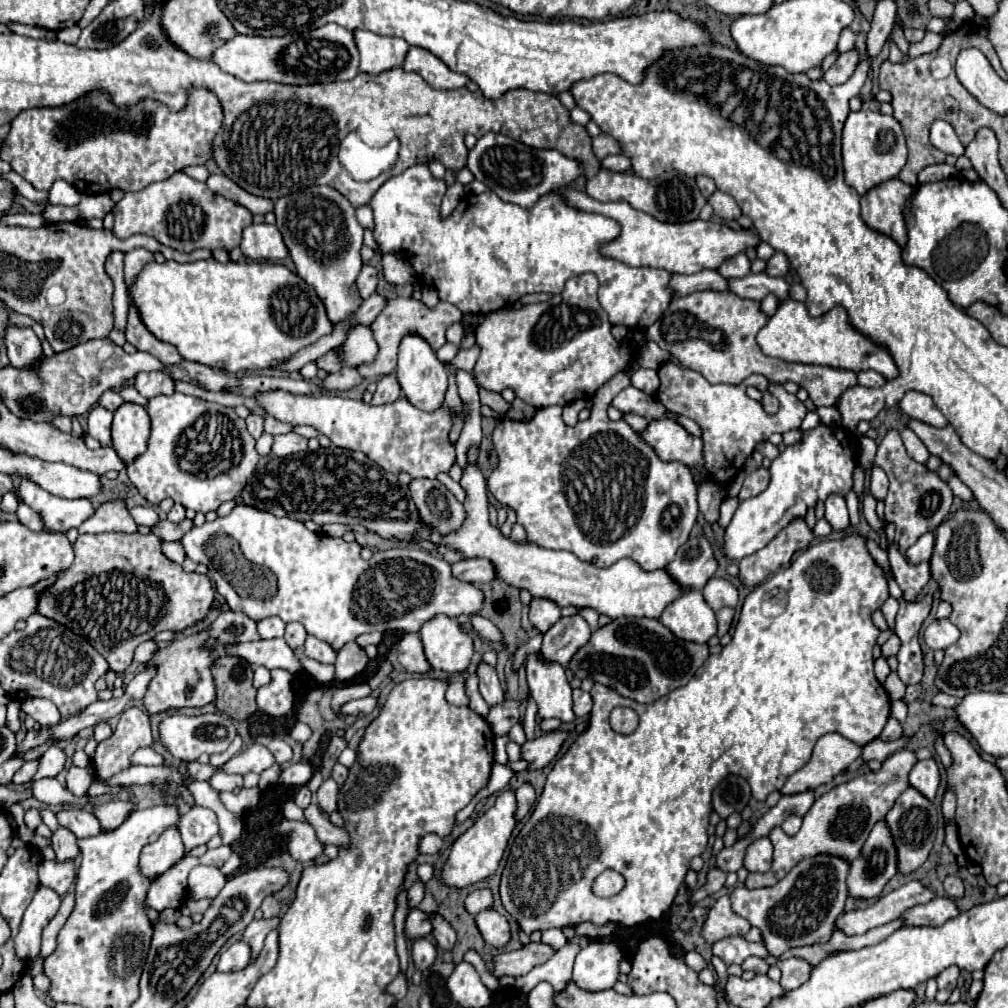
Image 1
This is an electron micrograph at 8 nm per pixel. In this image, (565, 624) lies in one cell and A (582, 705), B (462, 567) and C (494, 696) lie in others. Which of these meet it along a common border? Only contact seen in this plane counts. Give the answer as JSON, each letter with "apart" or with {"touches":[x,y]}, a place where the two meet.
{"A":"apart","B":"apart","C":"apart"}

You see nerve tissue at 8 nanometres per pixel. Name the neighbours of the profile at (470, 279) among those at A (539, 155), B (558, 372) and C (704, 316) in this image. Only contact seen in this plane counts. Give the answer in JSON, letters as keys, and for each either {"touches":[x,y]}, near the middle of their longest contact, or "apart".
{"A":{"touches":[516,202]},"B":{"touches":[596,292]},"C":{"touches":[661,315]}}

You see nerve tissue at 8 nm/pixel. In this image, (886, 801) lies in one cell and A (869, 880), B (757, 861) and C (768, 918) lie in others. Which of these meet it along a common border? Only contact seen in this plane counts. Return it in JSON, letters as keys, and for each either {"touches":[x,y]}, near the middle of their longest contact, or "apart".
{"A":{"touches":[866,838]},"B":{"touches":[771,861]},"C":{"touches":[794,866]}}

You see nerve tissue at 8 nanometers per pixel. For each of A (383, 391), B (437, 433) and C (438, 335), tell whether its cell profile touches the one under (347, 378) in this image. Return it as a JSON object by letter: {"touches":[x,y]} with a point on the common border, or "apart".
{"A":"apart","B":{"touches":[333,392]},"C":{"touches":[360,375]}}

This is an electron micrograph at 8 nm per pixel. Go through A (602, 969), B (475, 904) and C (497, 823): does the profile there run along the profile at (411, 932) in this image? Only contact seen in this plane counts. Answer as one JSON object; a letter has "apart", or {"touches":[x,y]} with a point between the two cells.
{"A":"apart","B":"apart","C":"apart"}

